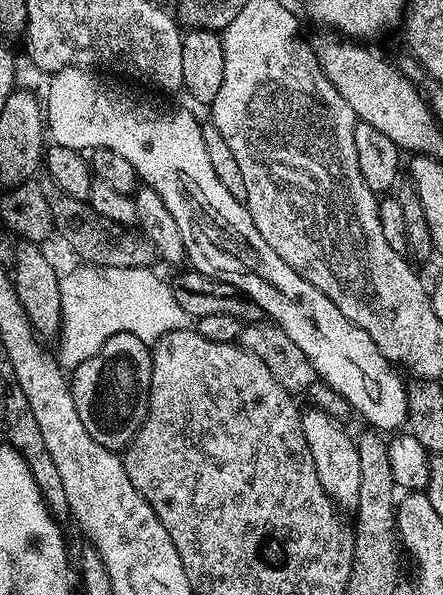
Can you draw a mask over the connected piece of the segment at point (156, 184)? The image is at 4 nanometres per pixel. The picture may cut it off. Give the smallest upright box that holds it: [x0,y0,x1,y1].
[44,66,408,431]

